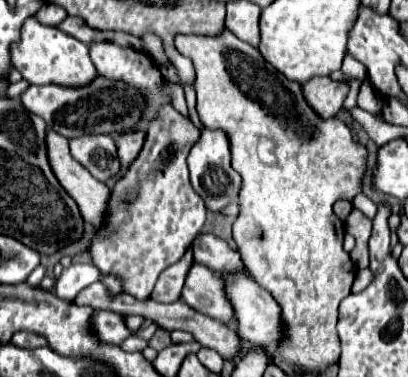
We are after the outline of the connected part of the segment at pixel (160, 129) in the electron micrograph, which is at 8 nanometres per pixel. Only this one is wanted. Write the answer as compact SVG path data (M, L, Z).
M168 105L162 107L158 119L154 119L148 125L140 157L134 159L128 171L114 183L108 197L104 223L96 229L92 237L90 245L92 265L96 265L104 275L120 275L124 279L124 293L130 293L140 301L150 297L158 275L166 267L174 265L186 253L192 239L200 233L204 225L206 205L202 197L192 189L186 167L186 157L198 139L200 139L200 129L192 121L182 117L174 107Z

